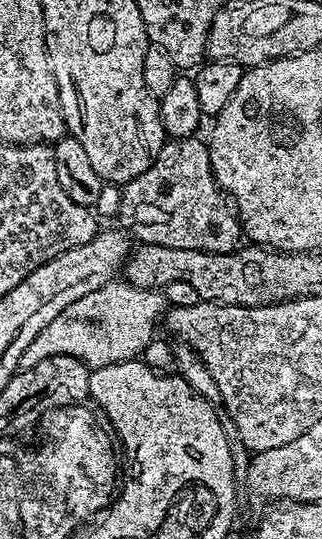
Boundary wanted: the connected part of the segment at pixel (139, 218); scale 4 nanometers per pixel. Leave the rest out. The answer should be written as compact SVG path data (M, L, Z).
M199 138L166 141L151 167L126 183L117 206L118 227L136 243L161 245L187 250L227 254L240 245L242 239L240 221L232 212L226 197L218 189L210 168L208 145Z

